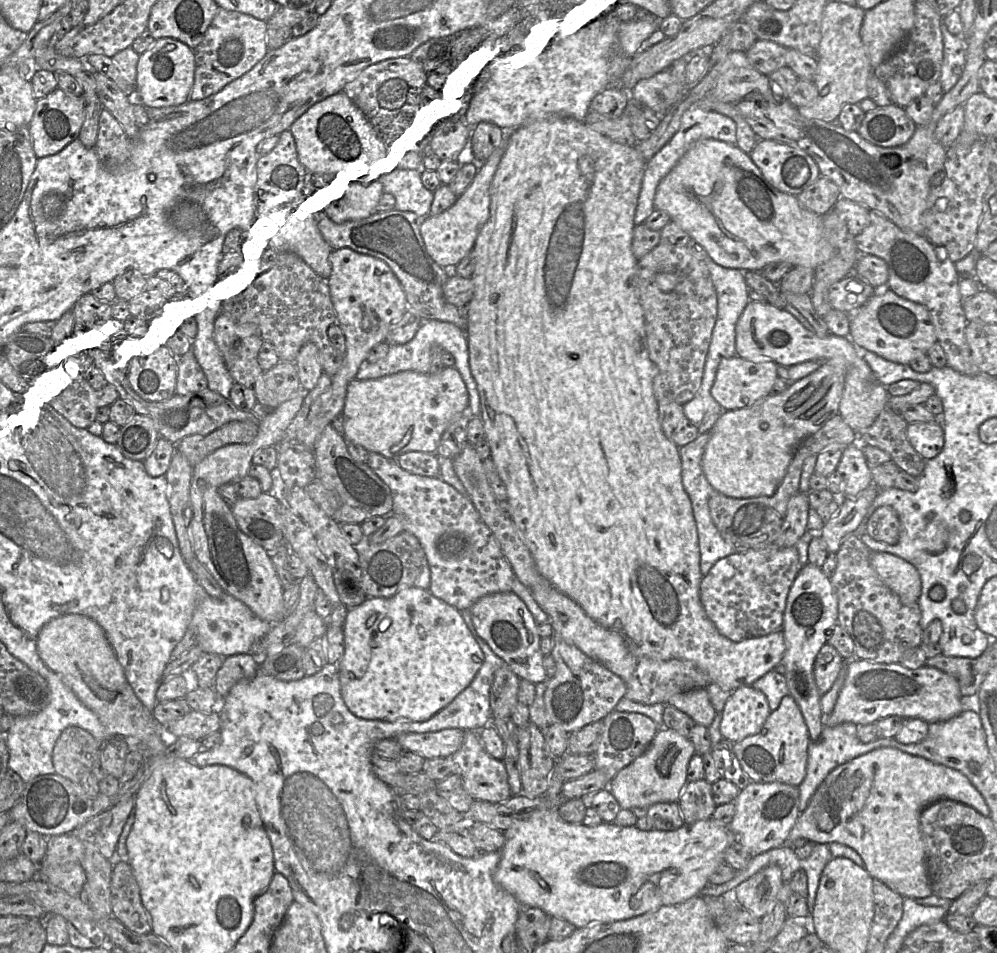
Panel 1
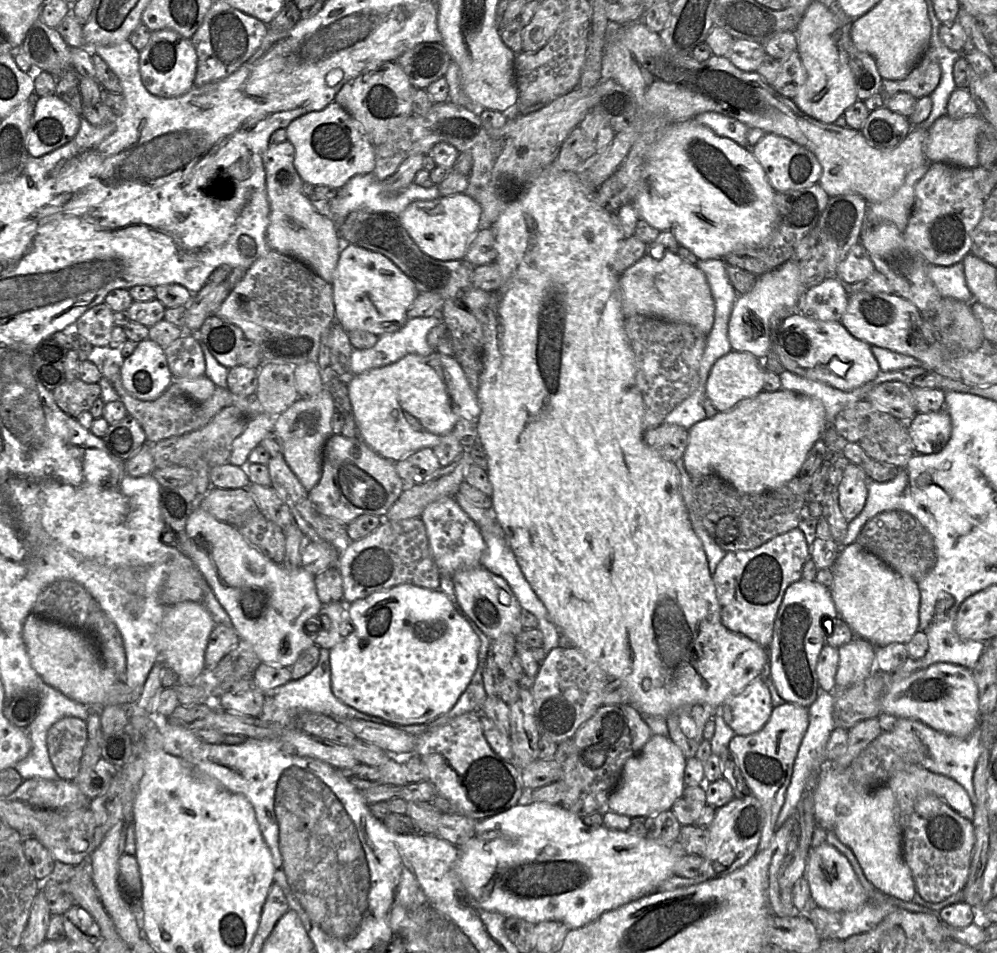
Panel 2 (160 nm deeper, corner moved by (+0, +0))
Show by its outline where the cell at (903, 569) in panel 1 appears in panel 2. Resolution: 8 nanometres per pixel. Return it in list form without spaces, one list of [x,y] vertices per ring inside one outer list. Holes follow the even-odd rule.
[[[858,543],[840,548],[833,566],[829,587],[838,615],[856,636],[875,646],[910,641],[919,631],[920,593],[916,580],[897,573]]]

